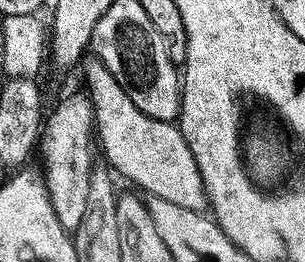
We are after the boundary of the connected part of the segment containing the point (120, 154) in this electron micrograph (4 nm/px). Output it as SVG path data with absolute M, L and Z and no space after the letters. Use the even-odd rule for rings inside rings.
M96 57L86 58L83 63L84 67L85 83L89 86L87 94L93 106L95 139L99 144L100 154L101 151L105 154L103 156L104 162L120 178L122 175L123 178L130 179L138 187L134 187L138 192L144 193L146 196L163 197L163 201L171 201L171 205L183 205L183 209L195 209L204 212L207 207L207 200L203 177L199 177L199 165L195 165L195 157L191 157L191 149L187 145L187 141L183 141L180 126L168 119L147 117L147 113L143 113L139 109L139 105L135 105L135 101L131 101L131 97L127 97L123 85L119 85L119 81L115 81L113 74L104 67L100 59Z

